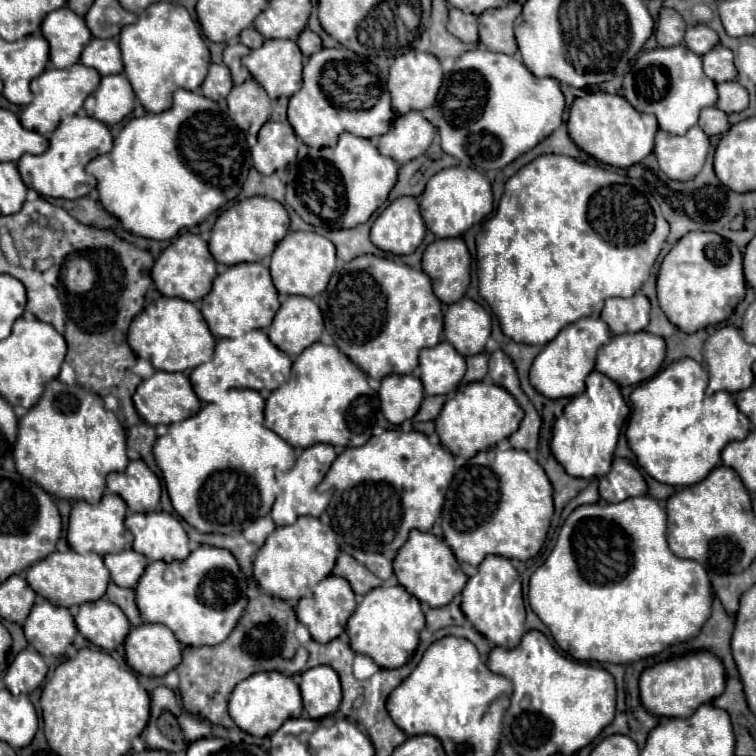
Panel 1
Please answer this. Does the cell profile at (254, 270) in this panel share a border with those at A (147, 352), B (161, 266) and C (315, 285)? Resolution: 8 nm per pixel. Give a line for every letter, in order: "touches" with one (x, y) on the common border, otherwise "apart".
A: touches (206, 322)
B: touches (211, 287)
C: touches (273, 281)

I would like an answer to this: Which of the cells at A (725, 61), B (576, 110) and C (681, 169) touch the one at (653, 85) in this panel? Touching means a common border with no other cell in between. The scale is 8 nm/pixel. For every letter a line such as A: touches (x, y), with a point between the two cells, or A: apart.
A: touches (704, 72)
B: touches (641, 111)
C: touches (675, 133)

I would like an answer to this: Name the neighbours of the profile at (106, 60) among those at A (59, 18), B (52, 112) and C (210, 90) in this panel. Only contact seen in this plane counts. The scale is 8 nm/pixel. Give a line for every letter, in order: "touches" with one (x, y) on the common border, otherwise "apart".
A: touches (84, 48)
B: touches (91, 67)
C: apart

